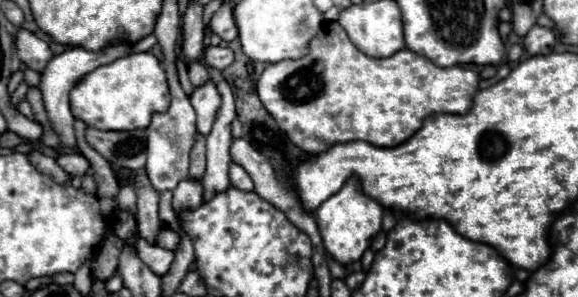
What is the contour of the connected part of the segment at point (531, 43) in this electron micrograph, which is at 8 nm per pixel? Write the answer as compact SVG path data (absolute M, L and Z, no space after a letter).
M535 25L527 35L525 35L525 51L529 55L549 55L555 47L555 33L553 29L539 27Z

